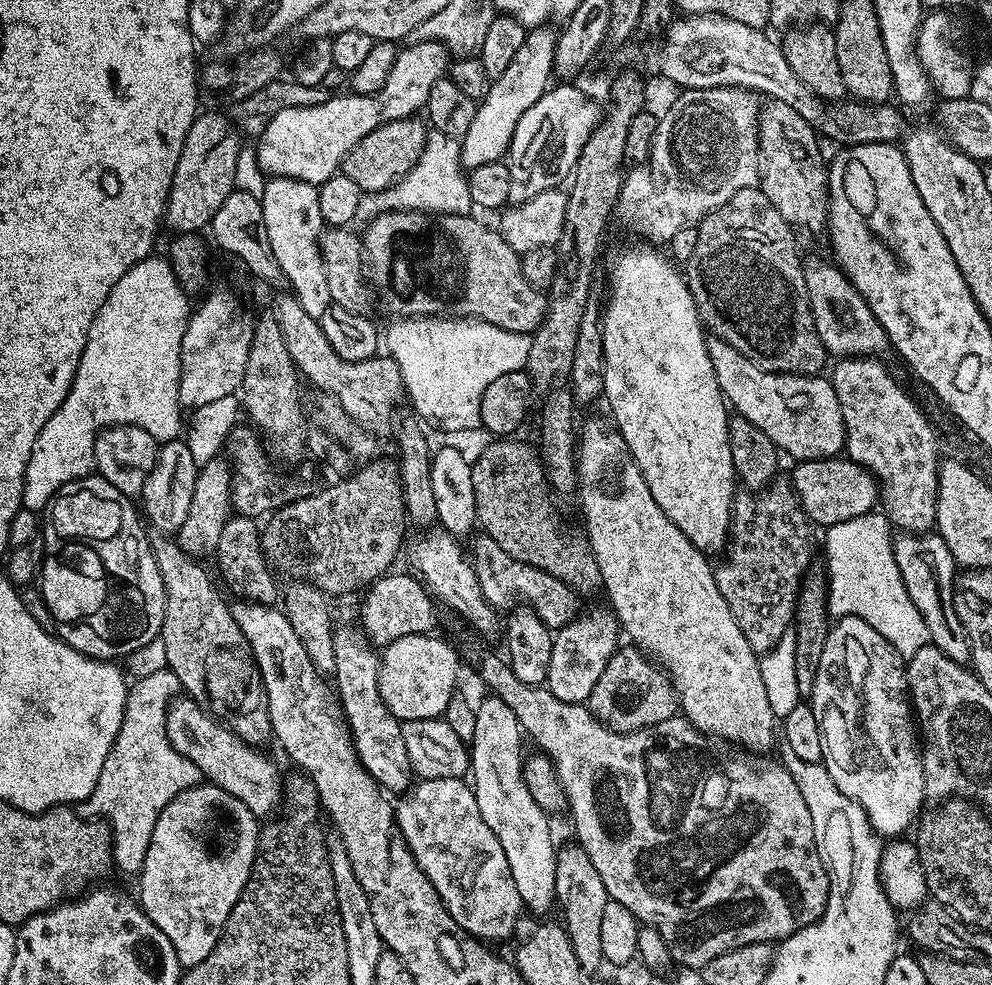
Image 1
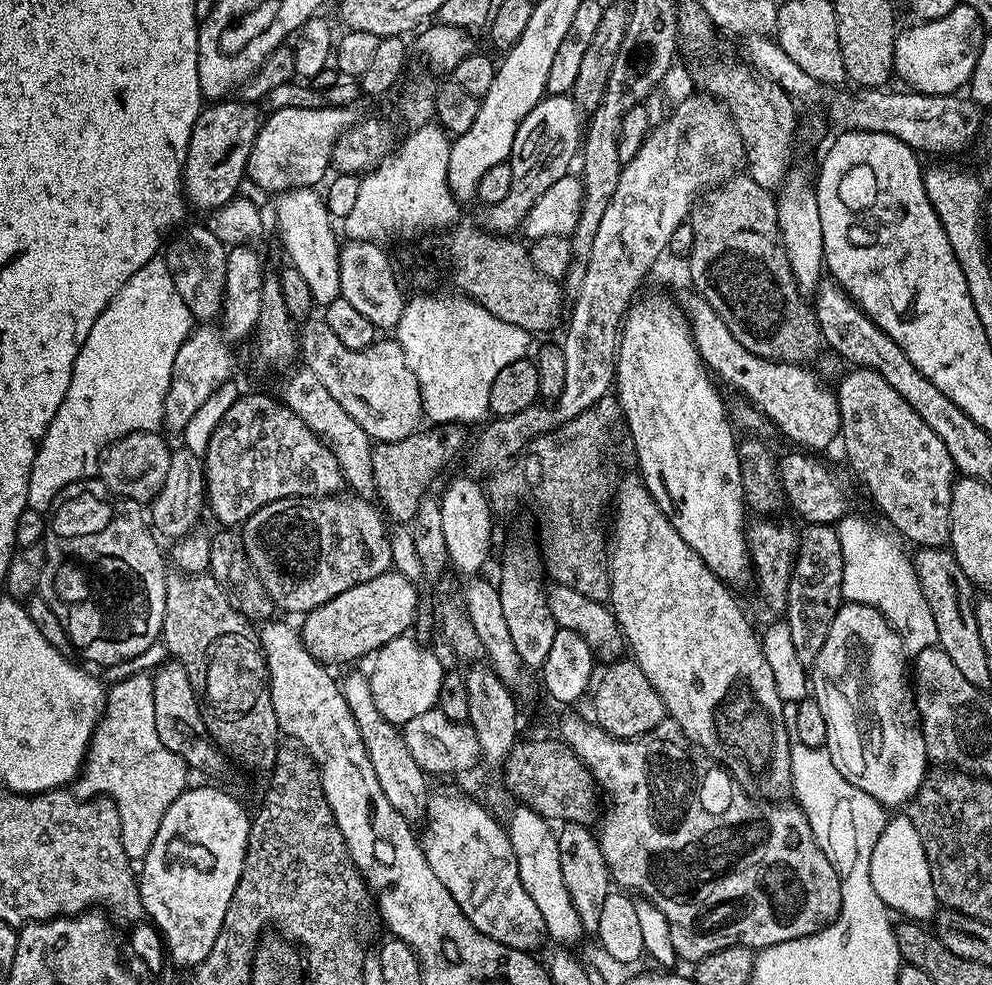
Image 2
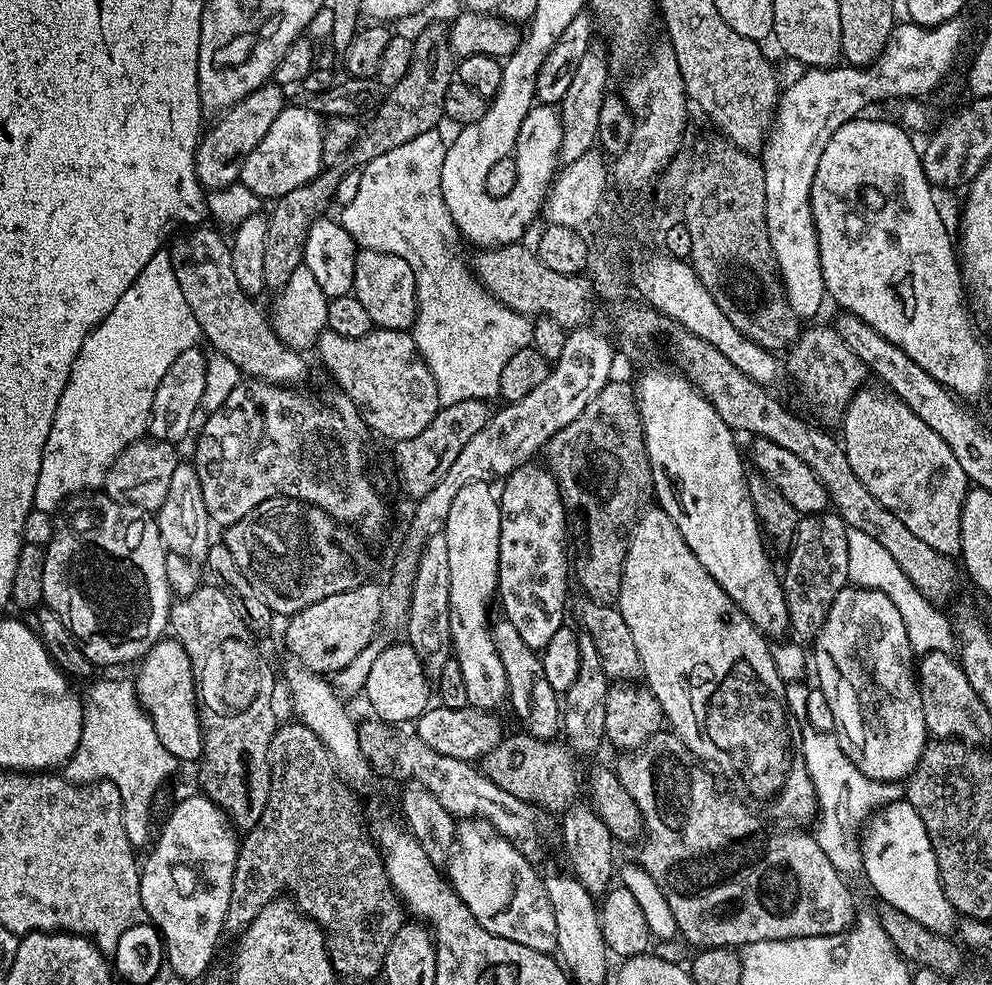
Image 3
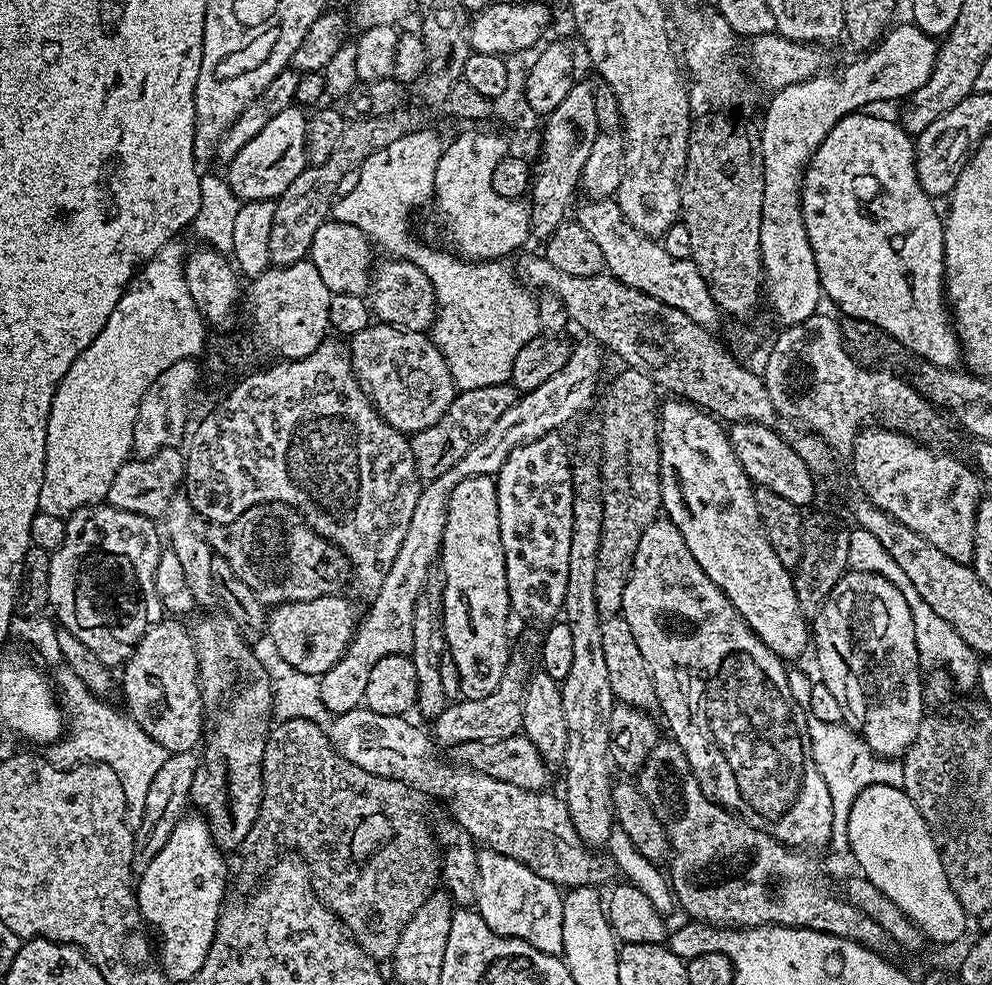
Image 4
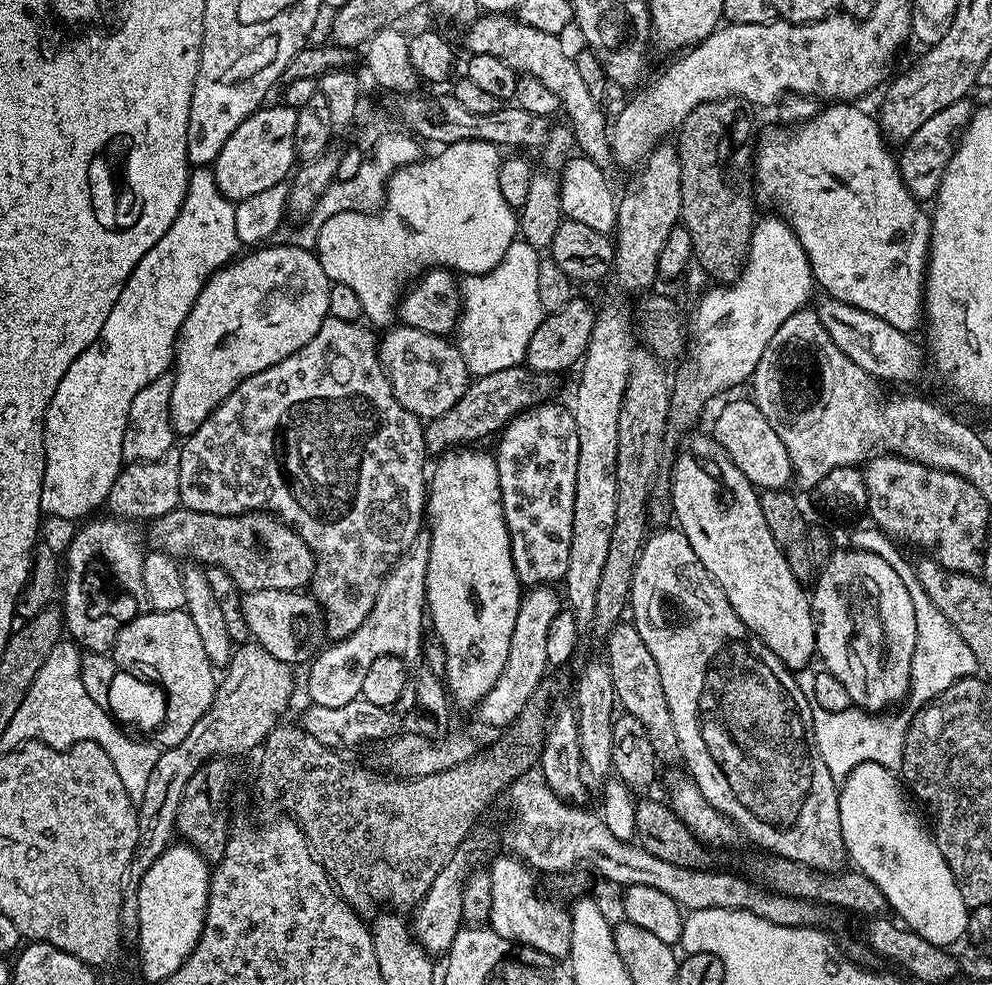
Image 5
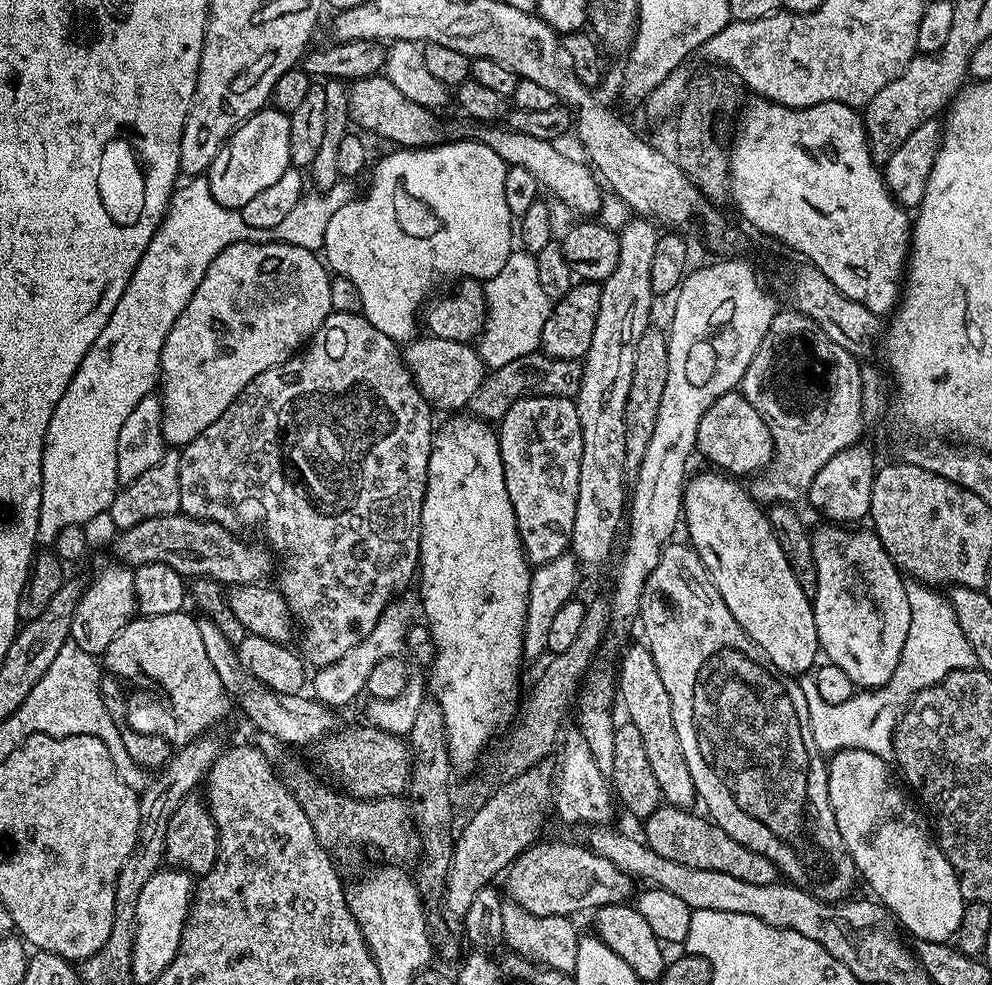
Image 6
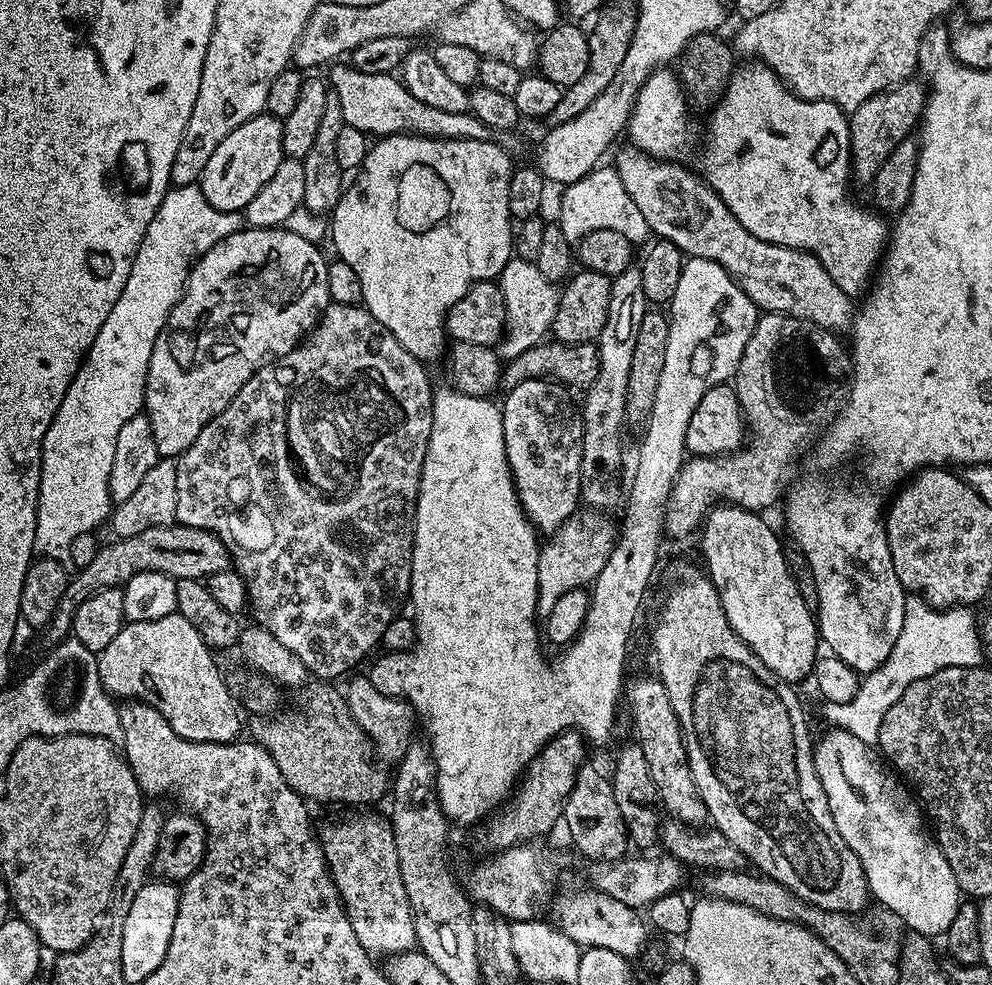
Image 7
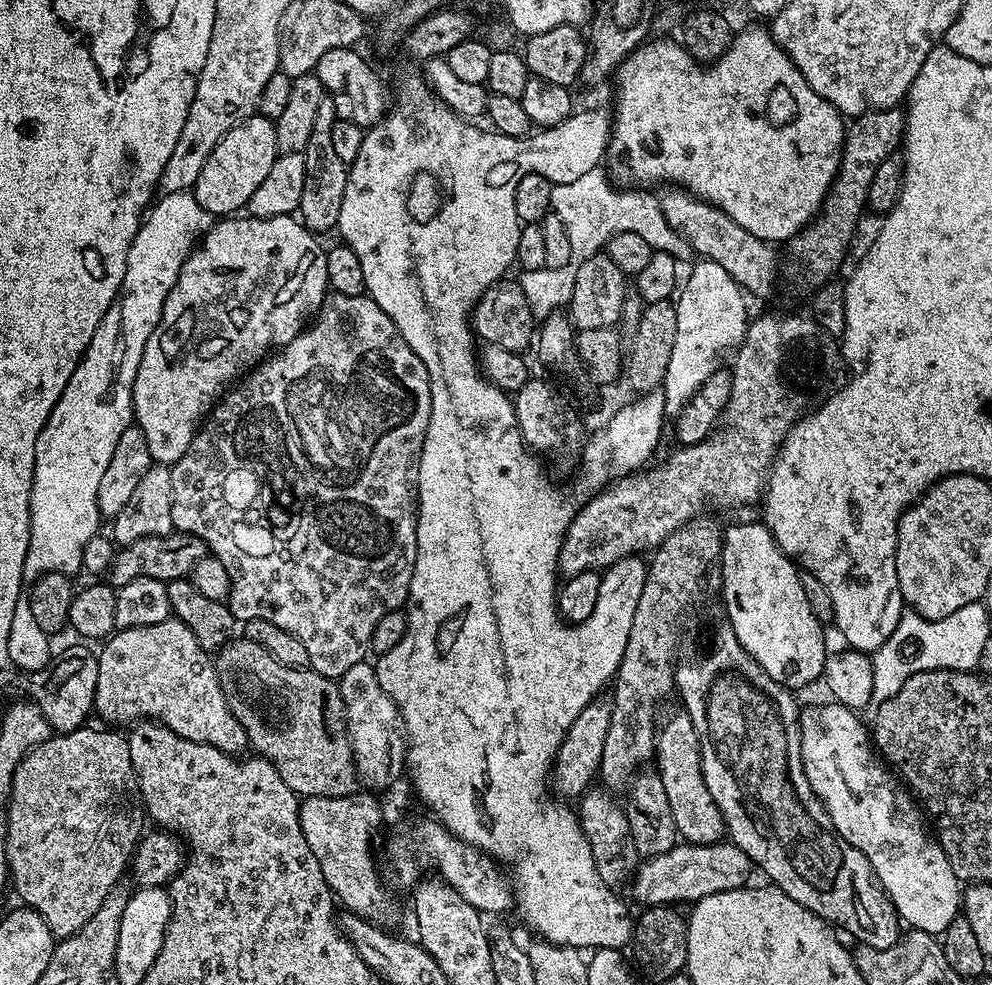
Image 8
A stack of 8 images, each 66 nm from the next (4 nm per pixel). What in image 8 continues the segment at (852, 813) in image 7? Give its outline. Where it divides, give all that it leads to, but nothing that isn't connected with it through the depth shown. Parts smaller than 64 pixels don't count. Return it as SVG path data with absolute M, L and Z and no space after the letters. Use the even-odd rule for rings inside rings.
M835 702L827 703L816 704L808 709L805 707L800 714L802 766L806 770L806 778L814 794L823 802L824 808L830 814L832 827L836 832L842 838L846 838L850 846L866 854L872 872L876 875L876 883L883 886L884 893L896 907L896 915L901 921L909 929L917 928L923 932L943 934L961 911L961 881L956 879L954 870L950 870L950 862L934 839L933 833L924 832L926 820L917 801L911 795L904 796L905 789L901 781L874 751L874 744L866 724L856 717L859 715L853 709Z

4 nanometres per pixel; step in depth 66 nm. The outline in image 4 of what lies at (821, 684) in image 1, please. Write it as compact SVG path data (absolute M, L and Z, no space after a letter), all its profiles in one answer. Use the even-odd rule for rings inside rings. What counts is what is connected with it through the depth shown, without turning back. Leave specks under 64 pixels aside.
M848 570L838 578L837 584L823 603L822 610L815 615L816 624L814 620L810 632L814 637L816 664L820 667L819 679L830 686L830 694L838 698L847 719L877 757L903 757L920 728L920 721L926 715L924 680L920 676L920 647L914 638L914 620L910 608L906 606L904 595L877 572Z

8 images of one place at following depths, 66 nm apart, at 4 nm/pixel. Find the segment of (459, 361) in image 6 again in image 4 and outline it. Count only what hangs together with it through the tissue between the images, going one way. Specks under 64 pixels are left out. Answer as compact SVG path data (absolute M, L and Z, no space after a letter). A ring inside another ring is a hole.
M376 322L350 338L350 355L352 371L372 405L390 427L400 432L415 434L426 426L434 426L446 414L450 402L454 402L456 383L431 335Z

